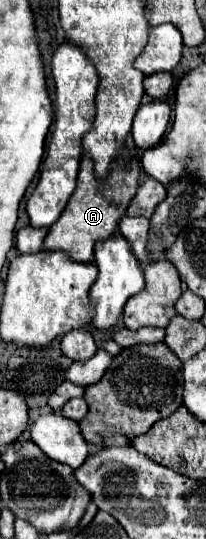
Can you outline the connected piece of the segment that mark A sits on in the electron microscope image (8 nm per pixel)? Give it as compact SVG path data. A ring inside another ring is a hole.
M127 145L119 149L119 155L113 159L107 177L97 179L93 171L93 161L87 153L83 153L79 181L73 197L69 199L67 207L63 209L61 217L49 227L49 233L43 241L43 249L49 251L65 251L71 259L89 263L93 261L93 247L99 239L107 239L117 229L121 217L127 211L129 201L137 193L139 187L139 153L131 151Z

